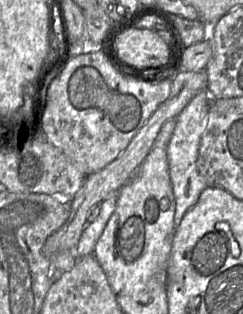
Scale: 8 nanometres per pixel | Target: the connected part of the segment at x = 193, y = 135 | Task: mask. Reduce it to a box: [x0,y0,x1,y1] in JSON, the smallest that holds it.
[167,91,210,230]

